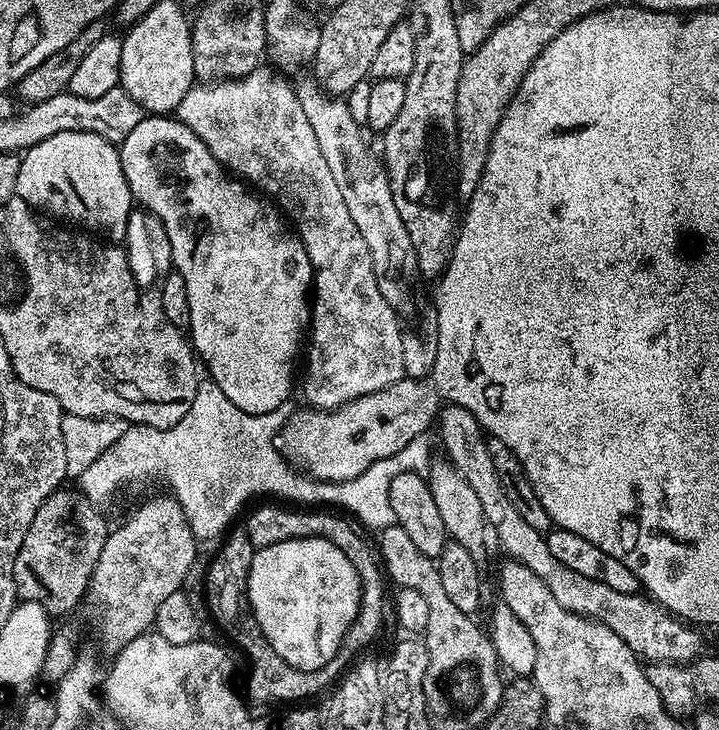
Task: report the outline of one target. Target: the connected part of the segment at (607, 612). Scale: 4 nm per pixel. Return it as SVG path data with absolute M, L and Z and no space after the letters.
M498 494L498 498L481 500L482 514L491 535L505 548L507 555L513 560L522 562L529 570L534 570L542 582L550 589L550 594L561 606L566 606L579 616L587 616L589 620L597 620L600 624L610 626L630 650L648 662L663 662L666 664L688 664L691 660L699 660L702 655L700 636L691 623L678 616L673 616L667 608L656 603L647 594L622 594L603 582L594 582L594 578L585 578L575 570L569 570L563 562L558 562L554 554L550 554L550 546L544 541L545 533L534 530L518 514L518 509L506 494Z

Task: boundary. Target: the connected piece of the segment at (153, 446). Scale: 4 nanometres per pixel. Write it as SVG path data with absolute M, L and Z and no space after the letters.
M211 378L196 385L196 397L190 410L169 428L129 424L126 434L118 438L78 477L78 491L91 504L105 506L127 484L150 476L161 476L169 484L171 495L182 506L187 526L198 542L219 541L229 531L232 519L251 496L275 498L296 506L335 506L353 512L368 528L379 530L396 523L390 510L390 482L403 472L427 473L434 459L427 435L414 438L385 460L374 462L353 480L329 482L314 480L285 460L278 447L280 430L290 415L287 407L266 414L238 410Z

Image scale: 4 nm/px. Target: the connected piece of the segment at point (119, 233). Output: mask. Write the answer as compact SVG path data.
M85 132L54 134L54 138L46 138L46 142L38 142L38 146L23 153L16 196L25 200L33 210L65 216L81 224L76 225L81 229L112 242L125 239L128 216L134 208L132 191L122 170L119 147L98 134Z

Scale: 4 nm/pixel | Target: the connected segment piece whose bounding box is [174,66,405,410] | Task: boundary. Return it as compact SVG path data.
M258 67L237 80L197 83L188 91L186 98L182 98L174 116L190 126L202 142L206 142L210 154L214 154L218 163L223 164L231 175L275 201L304 243L312 263L314 285L310 296L310 339L306 344L308 365L304 368L304 396L311 407L331 410L366 394L391 389L391 384L392 387L399 385L405 379L402 366L405 333L400 332L401 317L392 309L390 302L382 298L382 290L378 290L370 250L362 234L358 234L358 226L354 226L350 219L350 210L346 210L342 193L330 175L330 166L326 166L326 158L322 158L318 138L314 138L314 129L302 111L302 102L298 102L295 87L287 84L284 81L287 79L279 71L267 67Z

